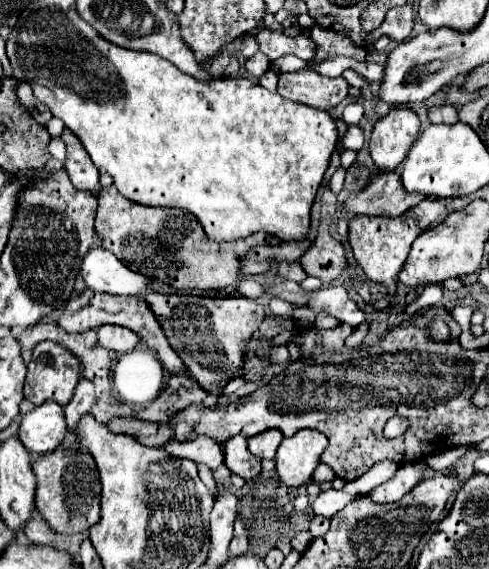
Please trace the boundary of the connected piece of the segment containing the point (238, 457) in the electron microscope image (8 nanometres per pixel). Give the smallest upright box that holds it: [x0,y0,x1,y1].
[225,437,261,479]

